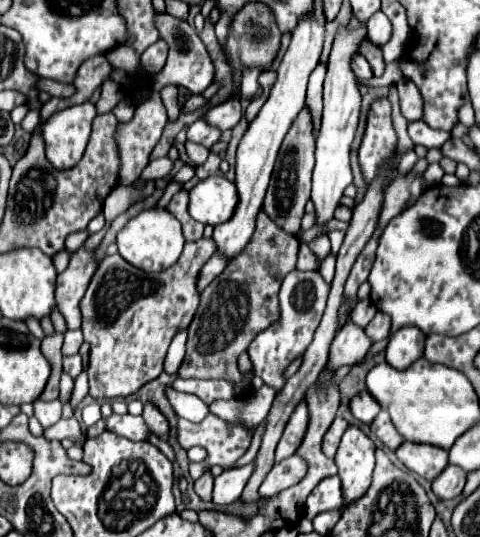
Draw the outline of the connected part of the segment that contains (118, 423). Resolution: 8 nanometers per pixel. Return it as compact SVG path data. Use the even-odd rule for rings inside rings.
M114 413L114 415L106 417L106 429L116 435L128 437L132 441L144 441L150 435L144 419L132 417L132 415L116 415Z

